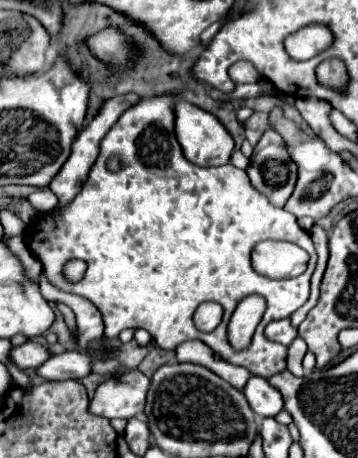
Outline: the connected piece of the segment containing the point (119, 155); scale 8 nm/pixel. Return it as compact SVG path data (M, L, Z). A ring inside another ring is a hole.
M156 96L142 98L138 104L128 108L102 138L100 154L90 168L82 192L62 212L50 212L50 216L38 218L34 224L50 224L50 228L46 230L44 238L32 240L30 226L26 232L26 240L30 240L28 246L40 258L44 272L52 284L56 284L64 292L72 292L90 300L100 310L106 338L118 338L118 334L126 328L144 328L164 350L174 350L186 340L202 340L216 354L224 356L226 362L244 366L256 376L270 378L286 370L288 348L284 344L270 342L264 336L264 328L272 320L288 318L308 300L310 276L316 268L316 250L312 238L306 230L298 226L296 216L272 206L266 196L252 188L244 170L232 164L218 168L202 168L188 162L174 136L172 106L174 96ZM262 240L286 240L302 246L310 254L308 270L302 276L290 280L272 280L258 274L252 268L250 254L252 248ZM76 258L84 260L88 268L80 282L70 282L64 278L64 264ZM250 294L260 294L268 300L268 304L274 302L276 306L266 308L252 344L246 350L234 350L228 342L226 328L232 312L236 310L236 304ZM210 300L224 306L224 318L214 332L206 334L194 326L192 314L196 312L198 304Z

